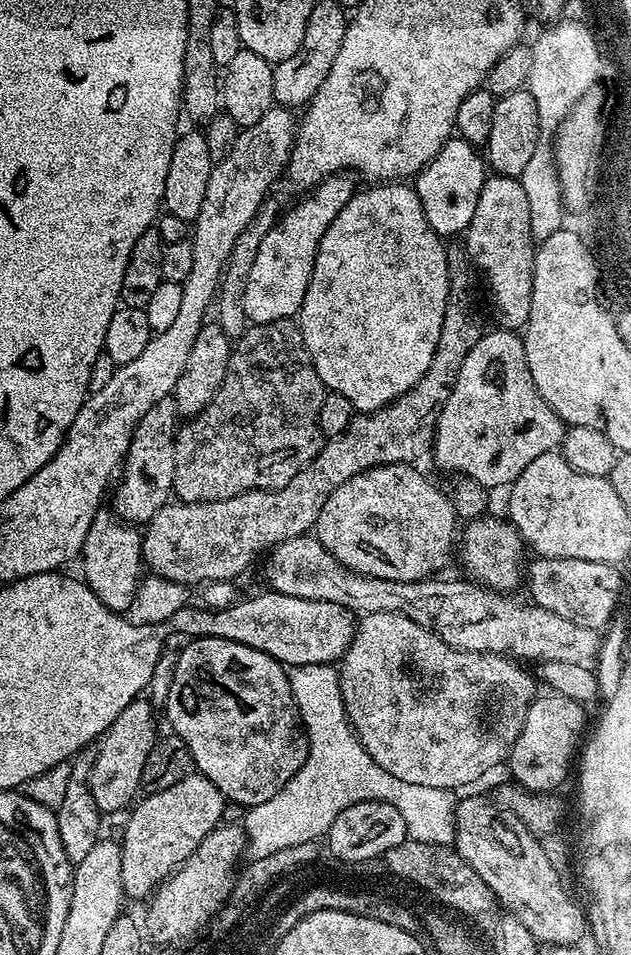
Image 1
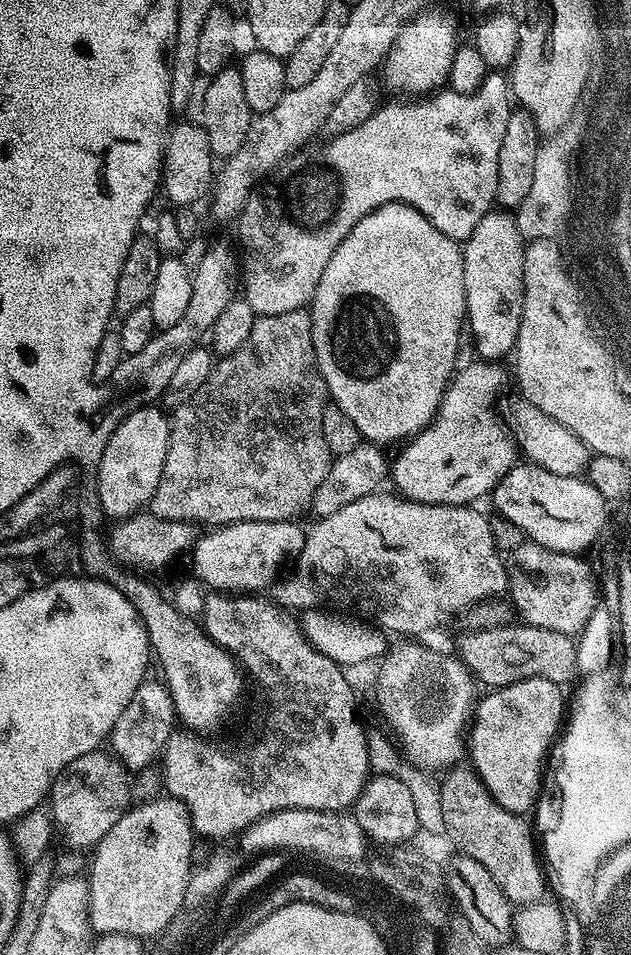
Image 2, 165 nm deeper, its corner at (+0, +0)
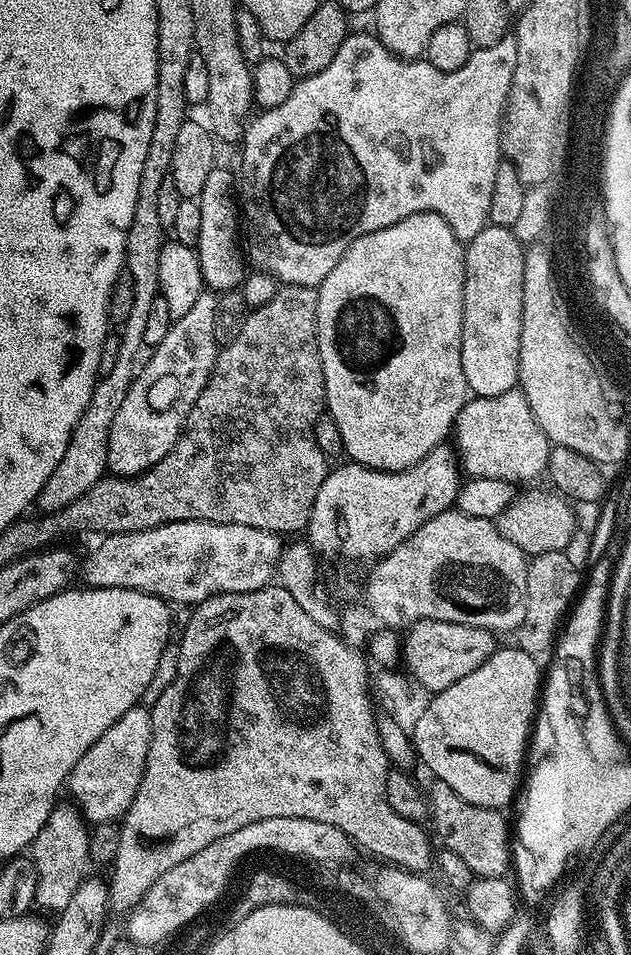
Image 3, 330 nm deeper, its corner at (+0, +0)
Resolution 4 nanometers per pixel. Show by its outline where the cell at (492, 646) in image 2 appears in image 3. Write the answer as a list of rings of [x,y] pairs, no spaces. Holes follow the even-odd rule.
[[[420,620],[409,624],[402,636],[402,664],[408,667],[407,675],[417,684],[435,694],[446,690],[446,686],[454,686],[458,678],[466,678],[473,670],[478,670],[486,658],[490,658],[498,647],[497,633],[487,632],[474,626],[466,626],[458,622],[442,622],[441,620]]]

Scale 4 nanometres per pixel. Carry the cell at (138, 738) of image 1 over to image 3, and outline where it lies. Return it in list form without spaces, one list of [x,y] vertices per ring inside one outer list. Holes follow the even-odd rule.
[[[57,803],[52,809],[52,813],[46,818],[46,822],[42,826],[42,830],[38,830],[38,834],[32,840],[30,845],[30,859],[36,868],[36,901],[35,907],[38,909],[45,908],[51,914],[58,914],[66,906],[66,902],[70,902],[70,898],[74,898],[74,890],[78,890],[78,886],[86,879],[87,868],[90,868],[88,856],[88,838],[89,825],[84,817],[71,803]]]

